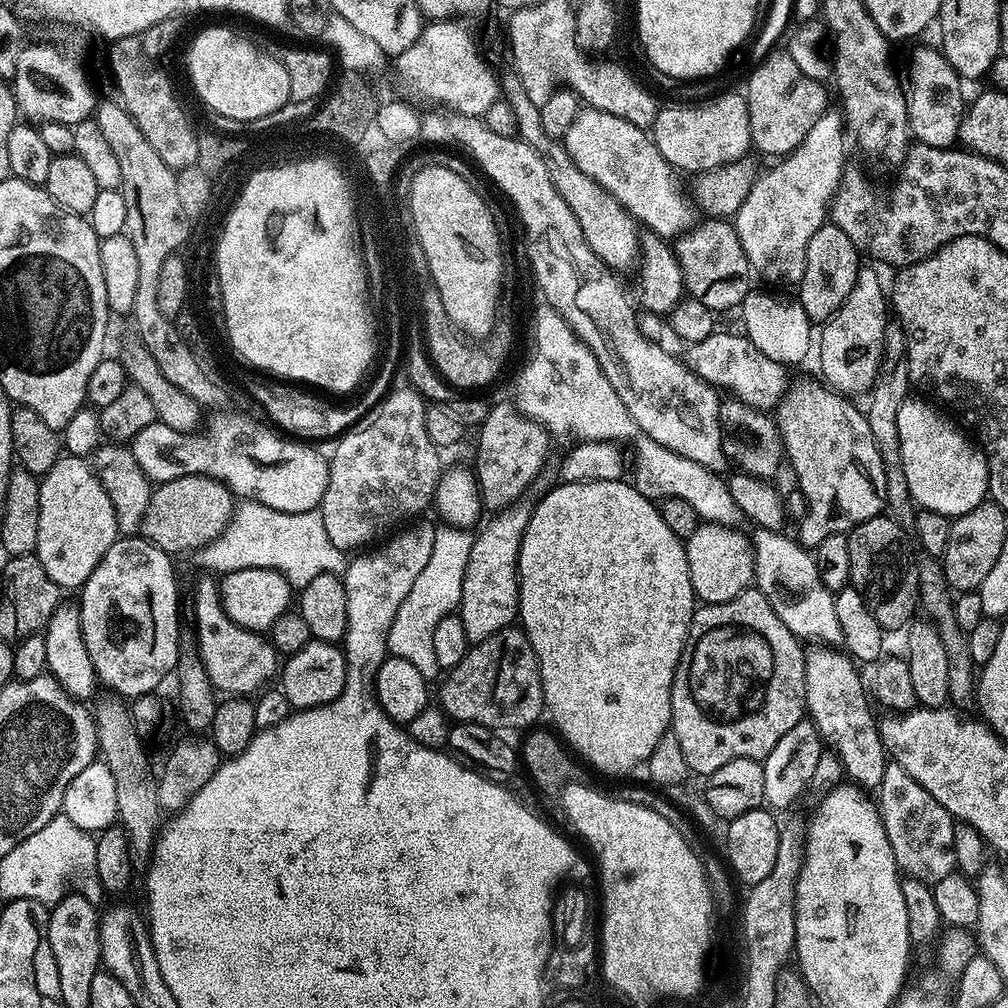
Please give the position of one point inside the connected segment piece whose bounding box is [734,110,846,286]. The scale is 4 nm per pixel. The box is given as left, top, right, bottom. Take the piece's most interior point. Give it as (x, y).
(775, 224)

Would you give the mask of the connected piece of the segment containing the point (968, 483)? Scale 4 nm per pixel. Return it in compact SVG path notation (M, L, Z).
M910 398L902 402L902 410L898 410L898 442L902 446L902 470L906 474L906 486L920 508L929 508L943 516L955 518L974 510L974 506L985 503L988 496L988 463L983 451L971 439L968 441L939 412L939 407L931 408L927 404L929 401L924 400Z

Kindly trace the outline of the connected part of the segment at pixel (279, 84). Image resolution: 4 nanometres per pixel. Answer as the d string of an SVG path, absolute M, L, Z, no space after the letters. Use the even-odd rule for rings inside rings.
M204 28L192 40L188 48L188 76L192 79L192 88L196 96L212 112L225 116L228 120L250 120L273 114L291 100L289 75L282 60L273 60L268 55L261 55L251 45L247 35L239 36L228 28Z

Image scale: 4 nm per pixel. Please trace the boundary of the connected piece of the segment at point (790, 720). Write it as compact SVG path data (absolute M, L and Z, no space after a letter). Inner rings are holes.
M755 586L745 588L737 596L730 598L730 602L705 604L697 607L692 614L692 621L688 623L688 637L684 643L684 649L680 655L680 661L676 667L674 682L672 683L672 722L670 730L678 738L678 746L682 746L682 754L686 758L689 773L696 775L697 772L700 778L706 778L710 774L714 774L714 770L718 770L718 766L726 766L726 762L734 762L734 758L750 758L762 762L770 754L770 750L774 750L774 746L778 746L778 738L782 738L782 734L786 734L786 730L798 726L798 722L805 719L806 666L804 665L804 658L806 652L803 647L800 649L800 644L801 641L790 630L786 630L782 618L778 618L778 614L774 614L770 602Z

